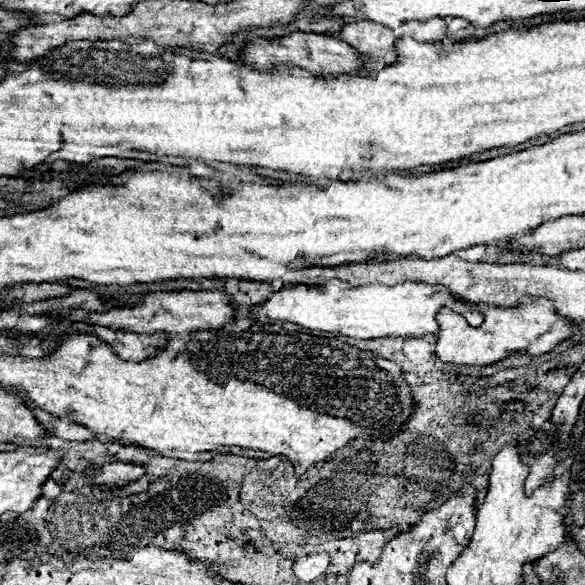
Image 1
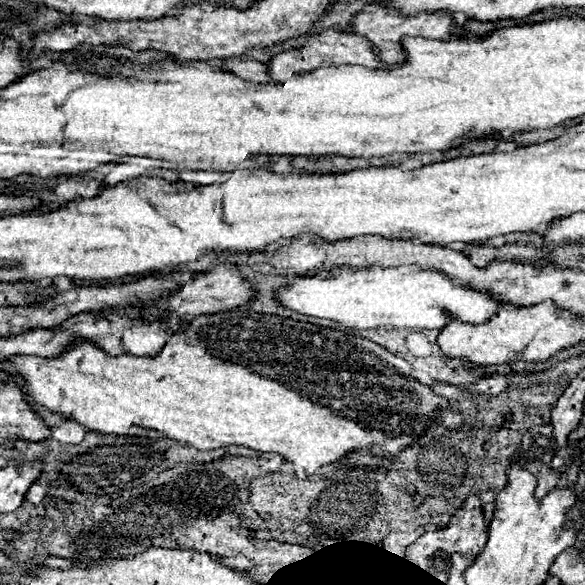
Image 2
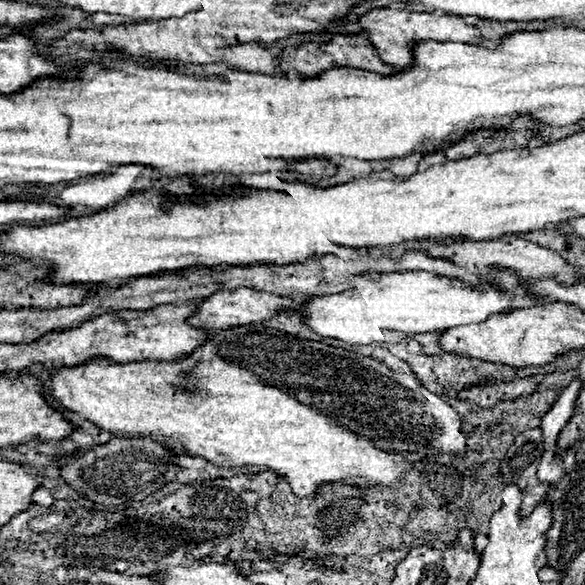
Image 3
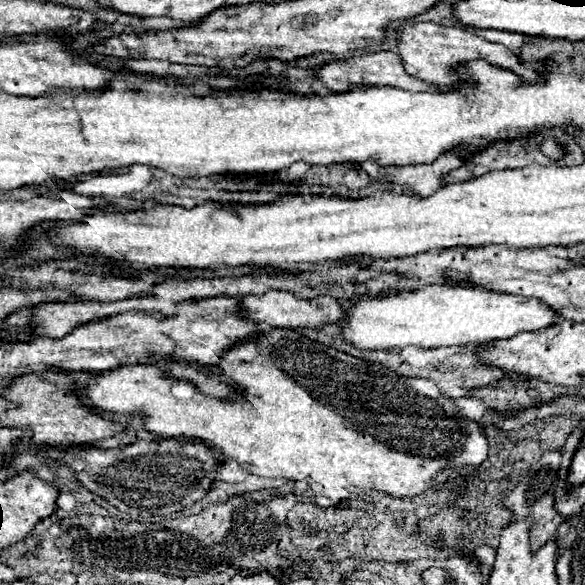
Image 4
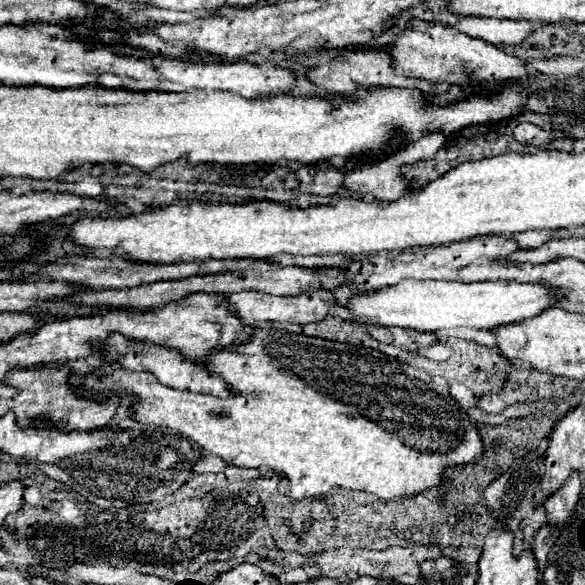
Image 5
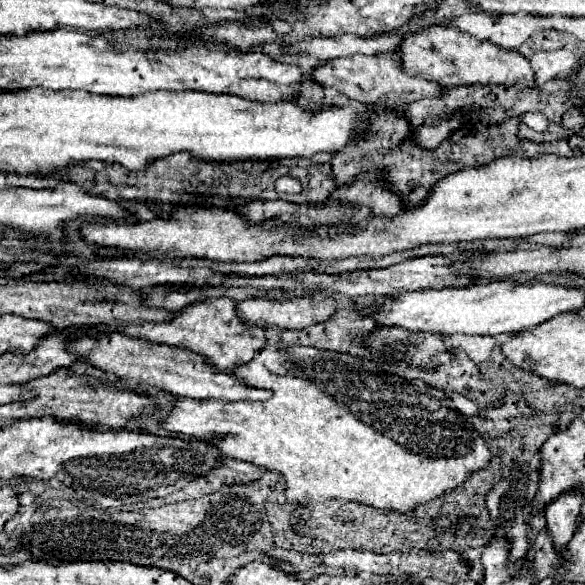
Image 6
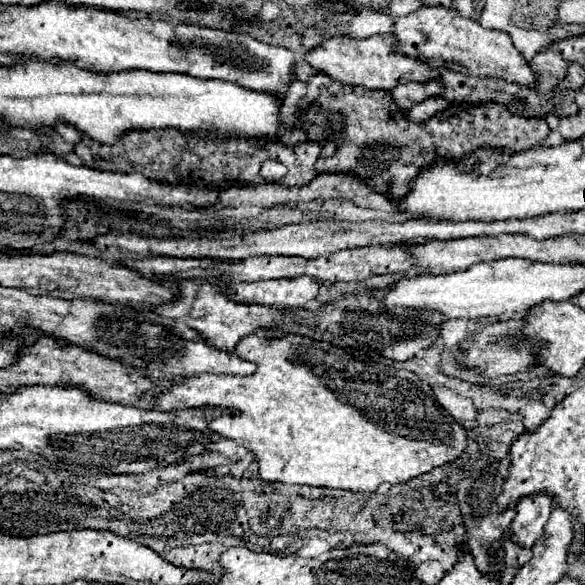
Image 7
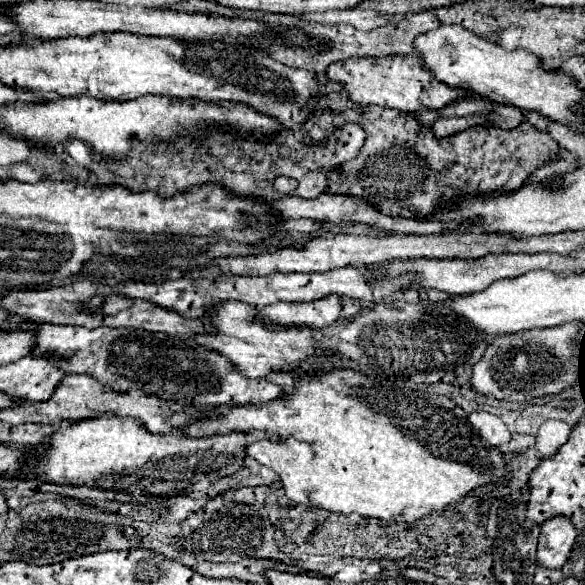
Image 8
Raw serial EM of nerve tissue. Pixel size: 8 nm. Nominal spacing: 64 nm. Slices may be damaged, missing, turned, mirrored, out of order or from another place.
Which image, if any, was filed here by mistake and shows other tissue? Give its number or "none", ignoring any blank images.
none

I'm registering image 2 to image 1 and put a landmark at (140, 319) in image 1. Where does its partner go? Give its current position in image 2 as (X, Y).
(134, 313)

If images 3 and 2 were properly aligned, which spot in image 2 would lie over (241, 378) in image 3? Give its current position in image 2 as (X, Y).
(237, 368)

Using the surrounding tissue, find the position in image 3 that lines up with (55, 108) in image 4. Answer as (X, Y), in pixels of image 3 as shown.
(41, 110)

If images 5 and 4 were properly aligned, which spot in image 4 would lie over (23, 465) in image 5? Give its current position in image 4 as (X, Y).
(50, 475)

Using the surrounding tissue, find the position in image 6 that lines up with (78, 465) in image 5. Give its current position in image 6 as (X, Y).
(77, 467)

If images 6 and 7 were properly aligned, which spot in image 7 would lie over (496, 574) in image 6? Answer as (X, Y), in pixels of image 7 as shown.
(464, 556)

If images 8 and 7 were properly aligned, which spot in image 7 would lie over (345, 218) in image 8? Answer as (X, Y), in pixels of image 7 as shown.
(329, 202)

